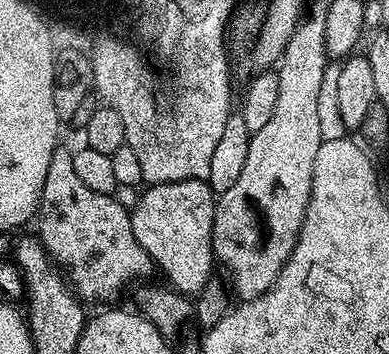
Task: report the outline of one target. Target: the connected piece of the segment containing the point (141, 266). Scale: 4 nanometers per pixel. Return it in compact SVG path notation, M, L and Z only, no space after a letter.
M63 145L56 146L53 161L49 161L49 173L45 173L45 185L39 198L37 238L47 250L47 256L65 276L70 288L80 300L91 303L103 303L106 299L115 299L134 279L147 279L153 272L149 253L141 249L137 237L133 237L130 210L115 200L114 194L93 193L77 178L73 170L73 154Z

